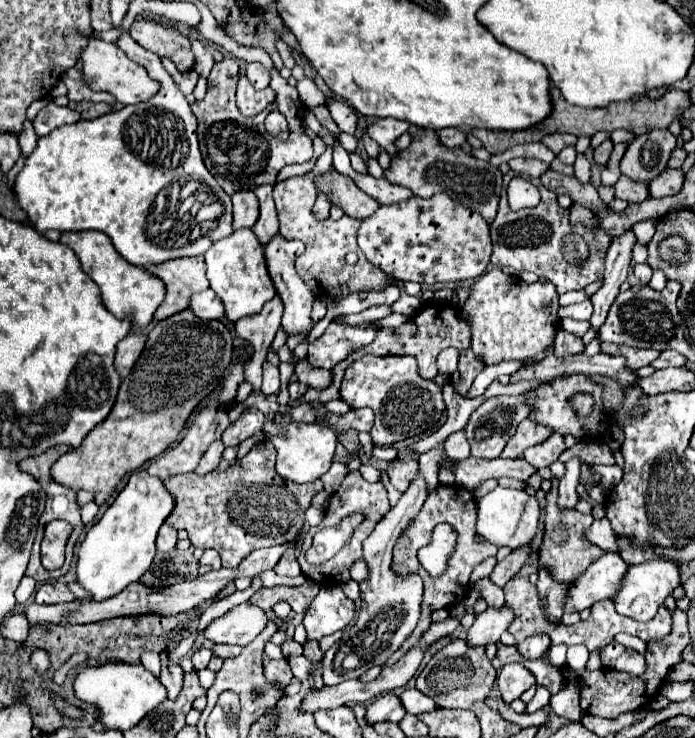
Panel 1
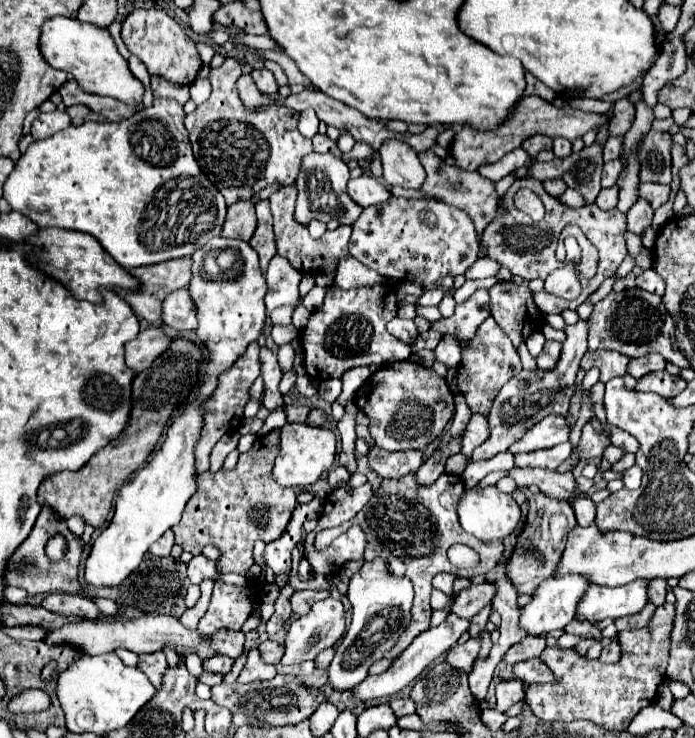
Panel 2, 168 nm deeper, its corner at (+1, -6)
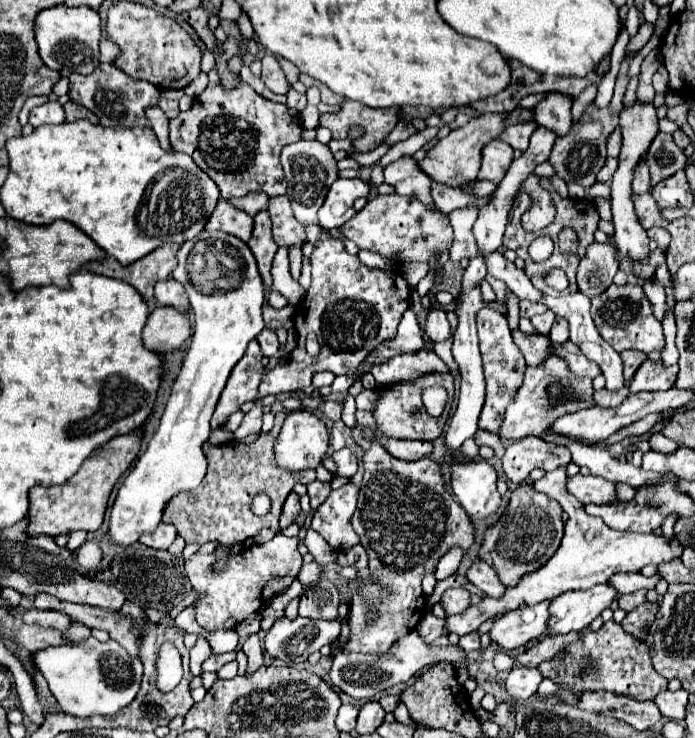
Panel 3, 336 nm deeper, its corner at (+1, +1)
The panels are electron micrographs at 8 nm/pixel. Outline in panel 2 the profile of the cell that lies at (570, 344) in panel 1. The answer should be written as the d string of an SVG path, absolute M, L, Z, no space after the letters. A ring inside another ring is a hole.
M546 340L544 350L540 352L540 356L536 356L536 364L540 368L552 368L552 366L556 366L556 362L560 358L560 350L562 350L562 344L560 342Z

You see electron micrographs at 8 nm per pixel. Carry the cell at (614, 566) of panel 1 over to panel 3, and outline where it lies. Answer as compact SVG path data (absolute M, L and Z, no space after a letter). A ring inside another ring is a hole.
M552 599L522 605L516 611L506 613L500 621L490 629L490 639L500 643L502 649L510 651L526 645L530 639L538 639L548 629Z

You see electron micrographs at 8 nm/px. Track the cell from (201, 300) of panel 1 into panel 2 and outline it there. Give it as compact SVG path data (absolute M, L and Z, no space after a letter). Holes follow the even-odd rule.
M174 290L164 298L162 322L174 330L194 330L198 326L196 306L190 300L188 290Z

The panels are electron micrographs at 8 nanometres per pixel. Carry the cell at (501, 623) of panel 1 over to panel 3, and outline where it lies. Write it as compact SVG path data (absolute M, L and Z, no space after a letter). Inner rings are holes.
M416 631L408 633L404 639L398 639L396 645L386 653L386 655L362 655L362 653L338 653L334 657L334 665L330 671L332 683L348 693L354 699L370 699L376 693L390 689L398 683L406 683L416 671L420 671L424 665L434 665L434 663L450 663L452 667L458 669L458 683L462 686L468 679L468 661L466 661L466 651L460 645L424 645L420 635Z

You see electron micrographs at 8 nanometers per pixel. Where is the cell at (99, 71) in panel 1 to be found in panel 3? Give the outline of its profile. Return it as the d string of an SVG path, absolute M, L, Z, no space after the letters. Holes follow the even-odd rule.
M56 5L44 9L36 17L36 43L42 61L60 73L80 73L90 75L100 65L100 35L102 21L94 9L88 7L66 7Z

